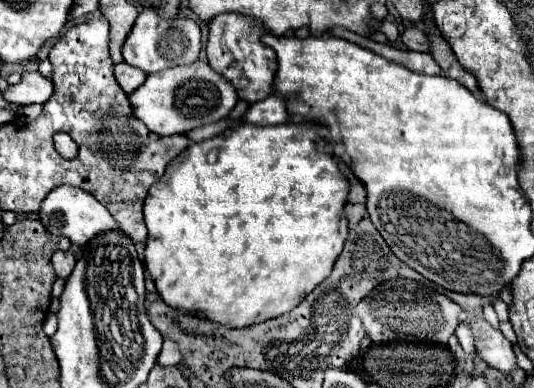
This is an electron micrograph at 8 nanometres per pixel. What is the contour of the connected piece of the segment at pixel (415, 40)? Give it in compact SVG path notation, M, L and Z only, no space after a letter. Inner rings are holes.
M409 27L401 33L401 41L405 43L407 49L413 49L413 51L427 51L429 49L429 41L427 41L427 35L415 27Z

